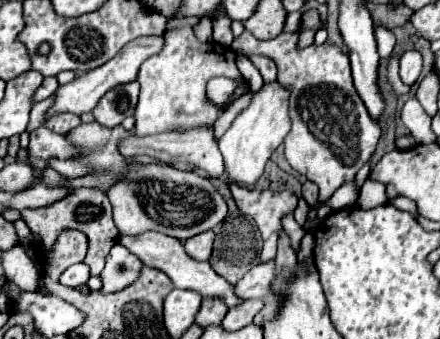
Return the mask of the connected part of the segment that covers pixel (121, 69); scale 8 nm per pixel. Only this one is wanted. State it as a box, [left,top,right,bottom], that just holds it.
[44,38,164,118]

